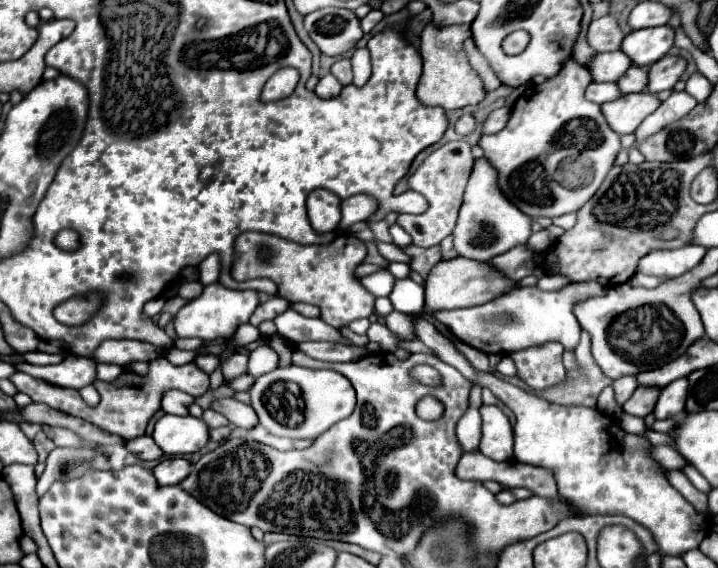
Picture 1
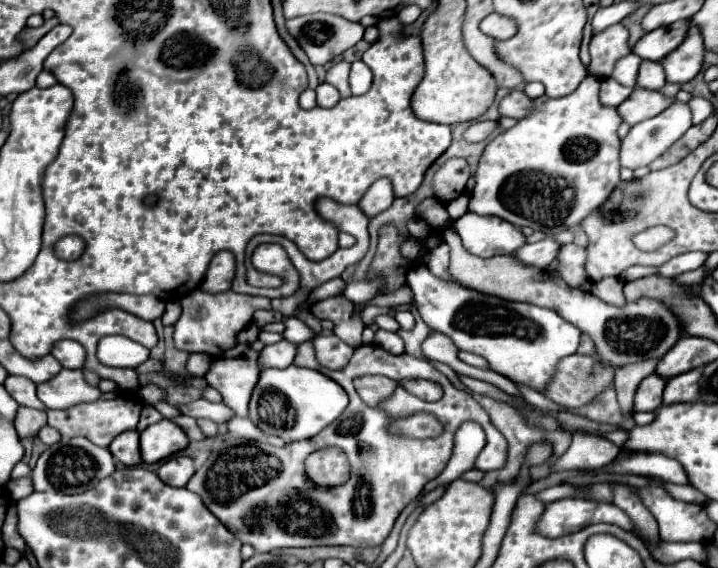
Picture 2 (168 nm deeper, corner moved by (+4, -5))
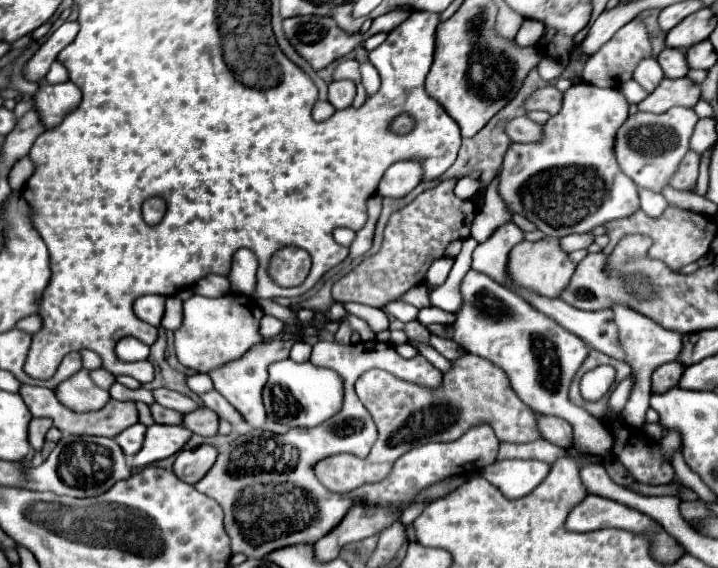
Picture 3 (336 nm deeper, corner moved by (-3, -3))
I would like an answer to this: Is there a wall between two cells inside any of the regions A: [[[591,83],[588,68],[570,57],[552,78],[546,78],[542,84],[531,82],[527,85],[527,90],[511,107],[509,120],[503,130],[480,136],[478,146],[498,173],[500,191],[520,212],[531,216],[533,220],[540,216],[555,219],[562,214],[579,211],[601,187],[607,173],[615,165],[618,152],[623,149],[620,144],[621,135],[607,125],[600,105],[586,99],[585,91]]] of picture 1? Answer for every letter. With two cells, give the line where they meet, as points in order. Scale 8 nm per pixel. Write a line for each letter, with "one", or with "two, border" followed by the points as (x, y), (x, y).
A: one

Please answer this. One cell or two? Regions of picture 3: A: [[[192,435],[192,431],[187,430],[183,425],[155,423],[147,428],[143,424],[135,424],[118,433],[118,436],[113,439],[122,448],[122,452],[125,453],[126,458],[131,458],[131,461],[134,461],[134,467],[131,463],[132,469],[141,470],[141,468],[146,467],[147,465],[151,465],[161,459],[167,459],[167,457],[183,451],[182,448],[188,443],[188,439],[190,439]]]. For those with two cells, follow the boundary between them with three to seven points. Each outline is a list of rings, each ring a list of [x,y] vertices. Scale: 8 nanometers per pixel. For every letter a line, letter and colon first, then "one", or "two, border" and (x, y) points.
A: two, border (147, 428), (141, 447), (131, 458)

